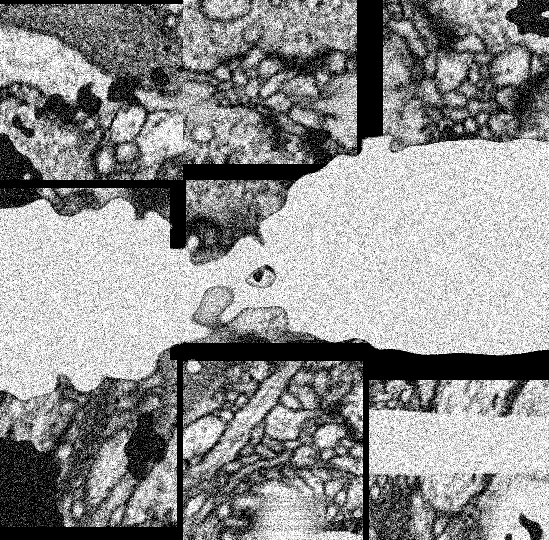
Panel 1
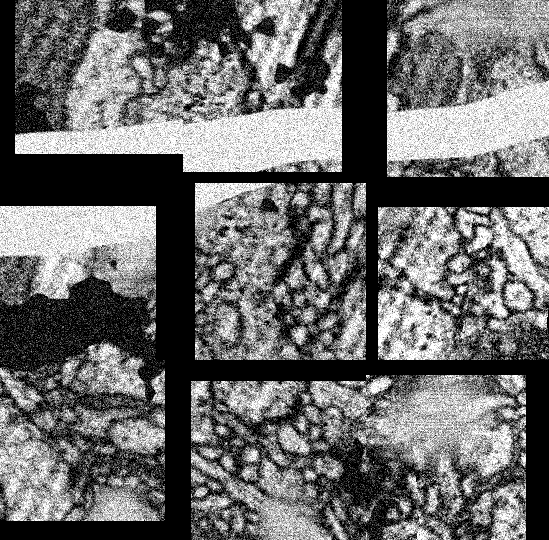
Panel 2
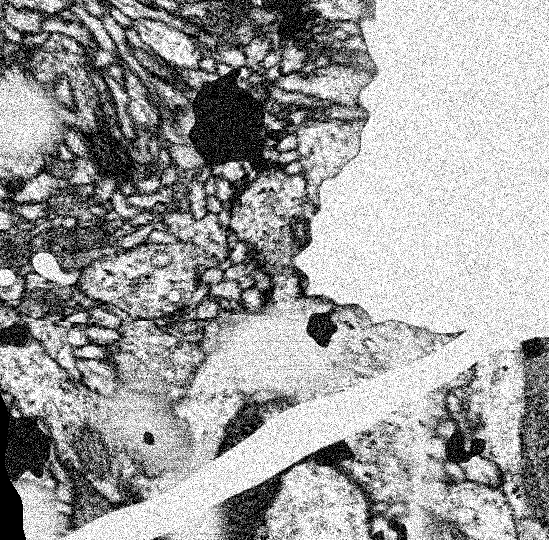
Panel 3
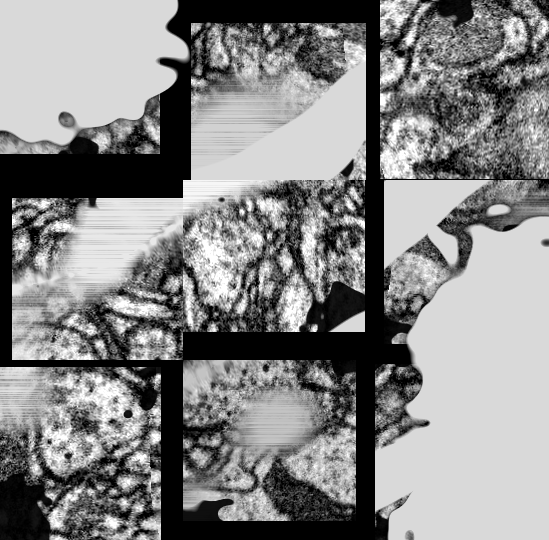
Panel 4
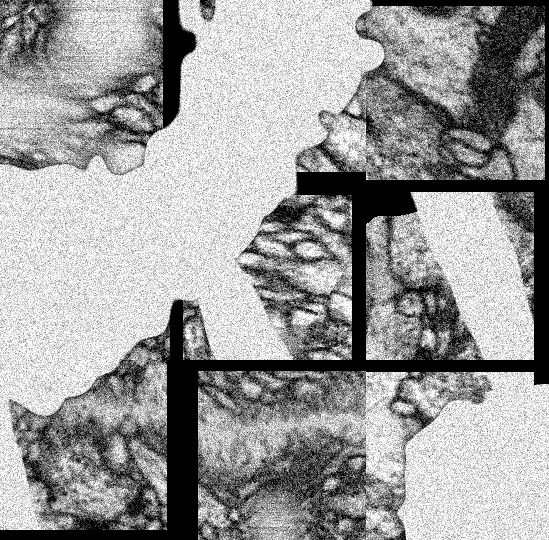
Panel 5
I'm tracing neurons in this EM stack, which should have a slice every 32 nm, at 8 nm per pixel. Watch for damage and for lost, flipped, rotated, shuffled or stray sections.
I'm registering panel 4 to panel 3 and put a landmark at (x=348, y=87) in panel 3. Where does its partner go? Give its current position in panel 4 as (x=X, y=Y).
(x=299, y=298)

